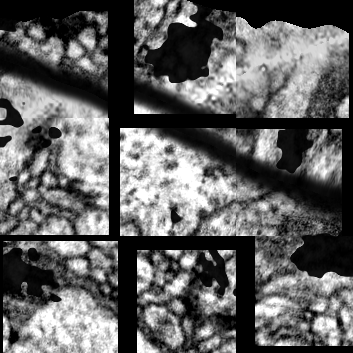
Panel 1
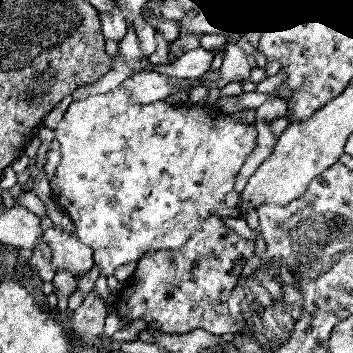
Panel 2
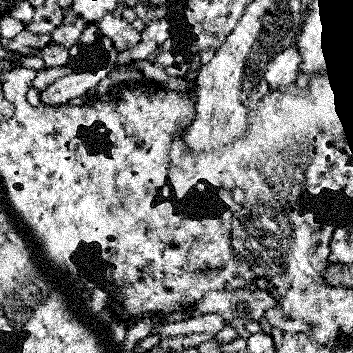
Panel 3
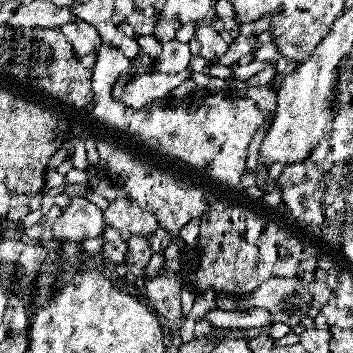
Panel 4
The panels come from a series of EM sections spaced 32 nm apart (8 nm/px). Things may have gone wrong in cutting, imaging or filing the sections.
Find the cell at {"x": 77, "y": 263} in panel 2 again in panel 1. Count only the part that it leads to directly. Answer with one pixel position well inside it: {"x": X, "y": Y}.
{"x": 94, "y": 227}

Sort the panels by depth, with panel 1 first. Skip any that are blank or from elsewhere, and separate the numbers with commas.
1, 3, 4, 2

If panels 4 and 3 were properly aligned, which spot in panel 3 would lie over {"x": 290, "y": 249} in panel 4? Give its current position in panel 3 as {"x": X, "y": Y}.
{"x": 223, "y": 264}

